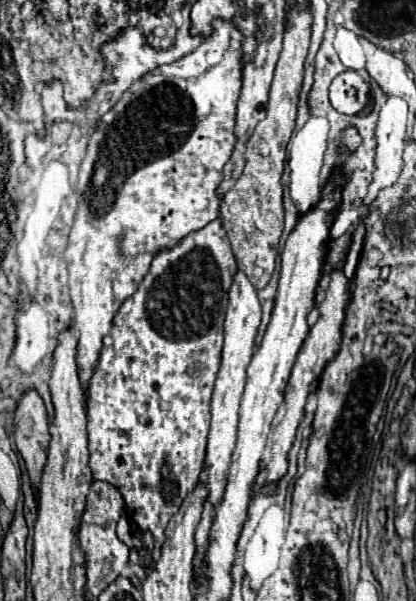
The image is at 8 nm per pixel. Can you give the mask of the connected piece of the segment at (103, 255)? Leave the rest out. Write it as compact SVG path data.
M217 18L213 32L201 46L179 58L173 64L163 64L137 80L121 100L99 120L81 164L79 174L79 208L75 224L69 234L65 260L69 266L69 290L75 308L73 330L79 332L77 368L83 394L87 400L89 380L95 372L101 340L111 330L113 314L121 302L137 290L141 278L149 272L149 264L163 248L173 248L189 232L207 226L219 216L215 190L221 182L223 164L233 152L233 122L237 112L237 98L241 92L241 46L243 34L231 20Z

